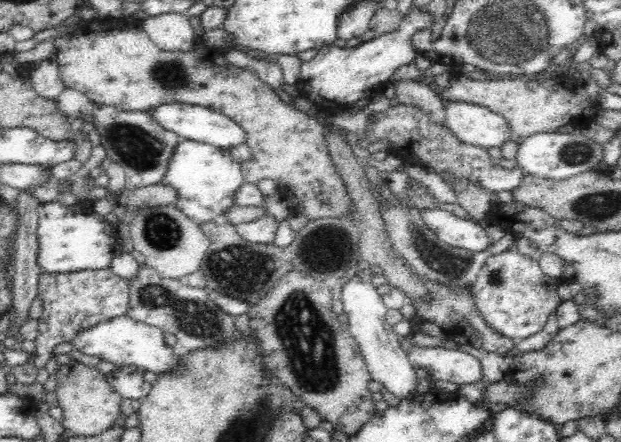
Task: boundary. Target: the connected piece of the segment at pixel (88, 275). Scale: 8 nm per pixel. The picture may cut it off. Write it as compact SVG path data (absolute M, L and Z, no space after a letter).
M110 267L100 270L79 270L78 272L69 272L64 274L50 274L41 272L38 279L38 294L43 302L43 313L37 320L39 326L38 336L35 338L35 361L33 362L40 370L48 362L52 350L62 344L70 342L78 330L86 330L87 327L96 326L98 322L106 322L110 318L127 314L130 302L130 287L128 279L116 276Z

